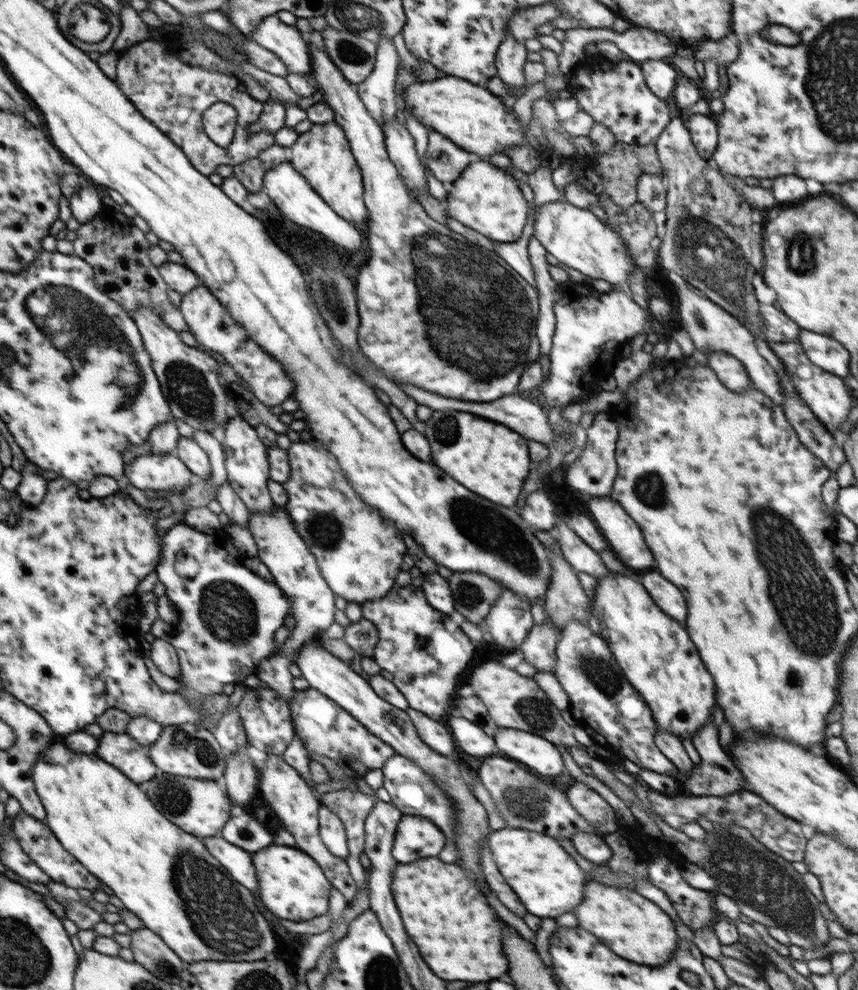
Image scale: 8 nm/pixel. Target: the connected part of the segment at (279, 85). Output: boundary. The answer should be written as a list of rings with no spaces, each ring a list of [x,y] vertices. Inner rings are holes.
[[[244,61],[243,71],[258,80],[263,87],[269,92],[270,99],[281,102],[284,106],[288,103],[296,103],[299,107],[307,109],[312,104],[320,103],[323,100],[323,92],[320,89],[308,98],[301,99],[290,87],[285,77],[274,76],[269,72],[264,72],[252,63]]]

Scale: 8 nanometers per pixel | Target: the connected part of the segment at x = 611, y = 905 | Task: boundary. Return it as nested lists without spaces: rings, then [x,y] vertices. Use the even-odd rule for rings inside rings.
[[[588,882],[584,886],[584,900],[574,908],[578,926],[600,938],[612,952],[644,966],[660,966],[668,963],[680,944],[674,921],[670,916],[635,890]]]

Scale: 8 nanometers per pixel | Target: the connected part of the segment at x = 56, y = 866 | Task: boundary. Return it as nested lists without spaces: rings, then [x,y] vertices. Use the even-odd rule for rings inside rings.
[[[24,816],[24,820],[16,820],[16,828],[18,834],[18,842],[20,846],[24,848],[24,852],[51,878],[52,881],[56,881],[72,888],[87,888],[88,890],[102,890],[102,881],[99,877],[94,876],[89,869],[83,864],[80,864],[79,860],[76,860],[75,856],[72,856],[71,852],[63,847],[63,844],[55,836],[55,833],[51,831],[51,828],[42,821],[38,821],[32,816]]]

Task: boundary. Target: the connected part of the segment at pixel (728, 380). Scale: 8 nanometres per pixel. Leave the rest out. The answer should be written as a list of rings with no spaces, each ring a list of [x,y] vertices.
[[[707,352],[707,365],[717,374],[726,388],[734,392],[754,389],[744,365],[735,357],[726,352]]]

